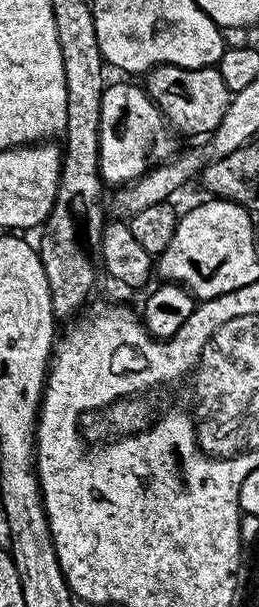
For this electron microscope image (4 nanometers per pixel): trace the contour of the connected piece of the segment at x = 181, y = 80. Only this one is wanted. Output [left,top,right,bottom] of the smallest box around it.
[145,64,232,136]

